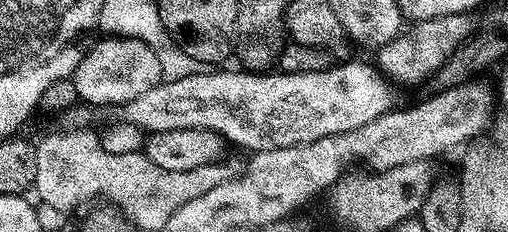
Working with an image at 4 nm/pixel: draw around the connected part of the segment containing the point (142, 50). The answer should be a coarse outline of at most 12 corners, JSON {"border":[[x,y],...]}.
{"border":[[102,37],[72,76],[79,100],[111,107],[163,82],[139,39]]}

